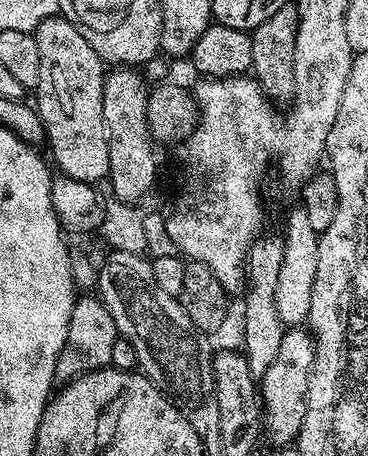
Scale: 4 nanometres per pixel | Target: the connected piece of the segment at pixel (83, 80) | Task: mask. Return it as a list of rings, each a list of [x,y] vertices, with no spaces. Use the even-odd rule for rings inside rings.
[[[65,18],[41,21],[33,34],[41,57],[37,110],[46,135],[45,147],[51,150],[50,162],[77,182],[98,184],[98,179],[106,180],[109,173],[109,141],[103,128],[105,64]]]

